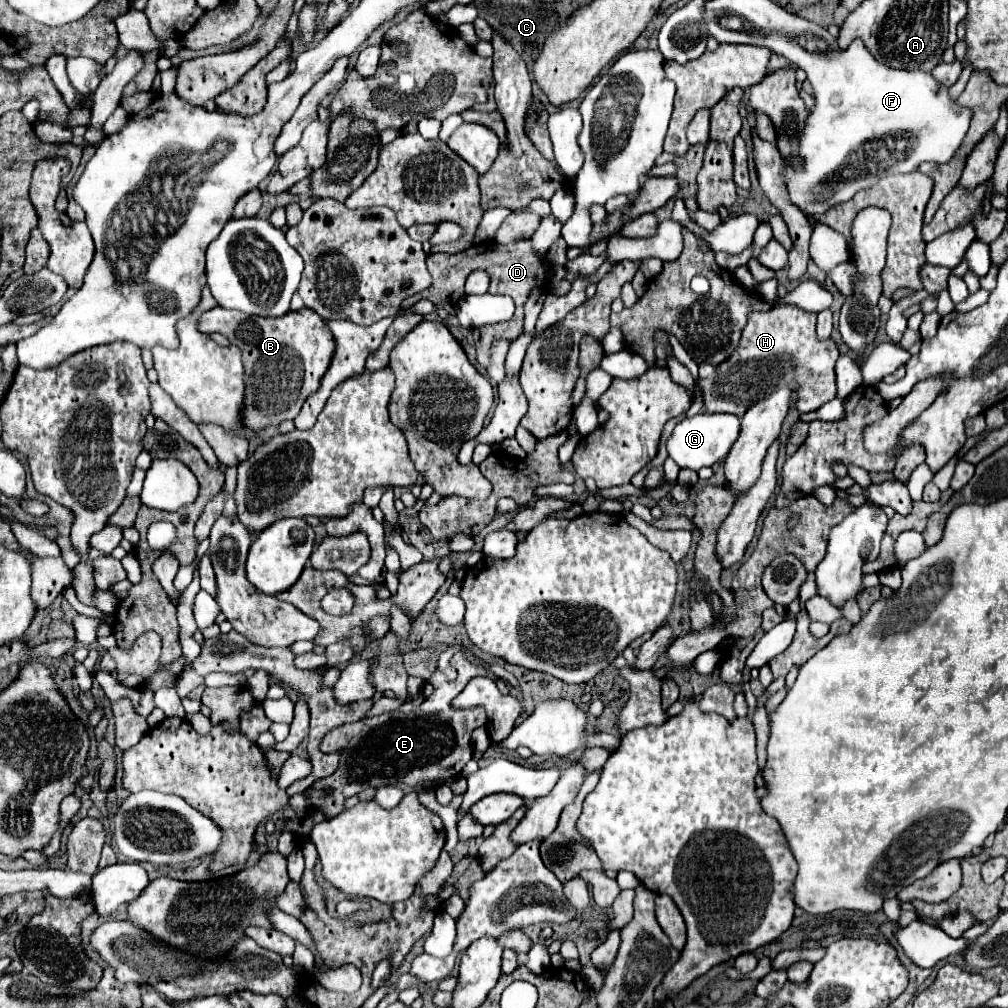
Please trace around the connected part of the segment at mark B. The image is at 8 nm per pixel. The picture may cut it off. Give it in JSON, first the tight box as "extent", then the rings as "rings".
{"extent":[199,307,335,433],"rings":[[[215,307],[199,317],[199,331],[221,333],[241,349],[245,367],[243,425],[247,425],[253,433],[277,427],[287,419],[295,419],[303,401],[319,389],[319,381],[323,379],[327,365],[331,365],[331,353],[335,353],[331,329],[327,329],[327,323],[307,307],[289,311],[277,319],[247,317],[245,313]]]}

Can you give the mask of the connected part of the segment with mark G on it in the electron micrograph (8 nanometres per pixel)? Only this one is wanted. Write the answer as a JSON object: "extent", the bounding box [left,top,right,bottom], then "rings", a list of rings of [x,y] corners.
{"extent":[667,413,741,469],"rings":[[[699,413],[691,419],[683,419],[675,429],[671,439],[667,441],[667,451],[669,457],[673,457],[677,461],[679,467],[689,467],[689,469],[701,469],[701,467],[711,467],[713,463],[721,461],[731,445],[735,443],[735,439],[739,437],[739,429],[741,429],[741,421],[735,415],[727,415],[727,413]]]}

